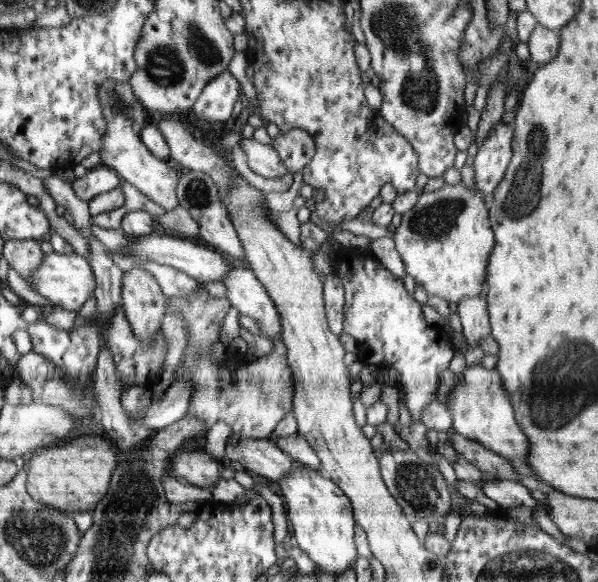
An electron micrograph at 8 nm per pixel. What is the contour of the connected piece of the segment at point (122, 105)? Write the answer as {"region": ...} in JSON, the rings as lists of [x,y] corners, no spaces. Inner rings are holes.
{"region":[[[108,80],[97,88],[103,117],[107,121],[105,136],[100,141],[100,164],[114,169],[124,183],[143,193],[165,212],[175,210],[178,203],[177,186],[180,168],[165,159],[156,158],[141,142],[141,131],[151,123],[151,113],[145,109],[128,82]]]}

